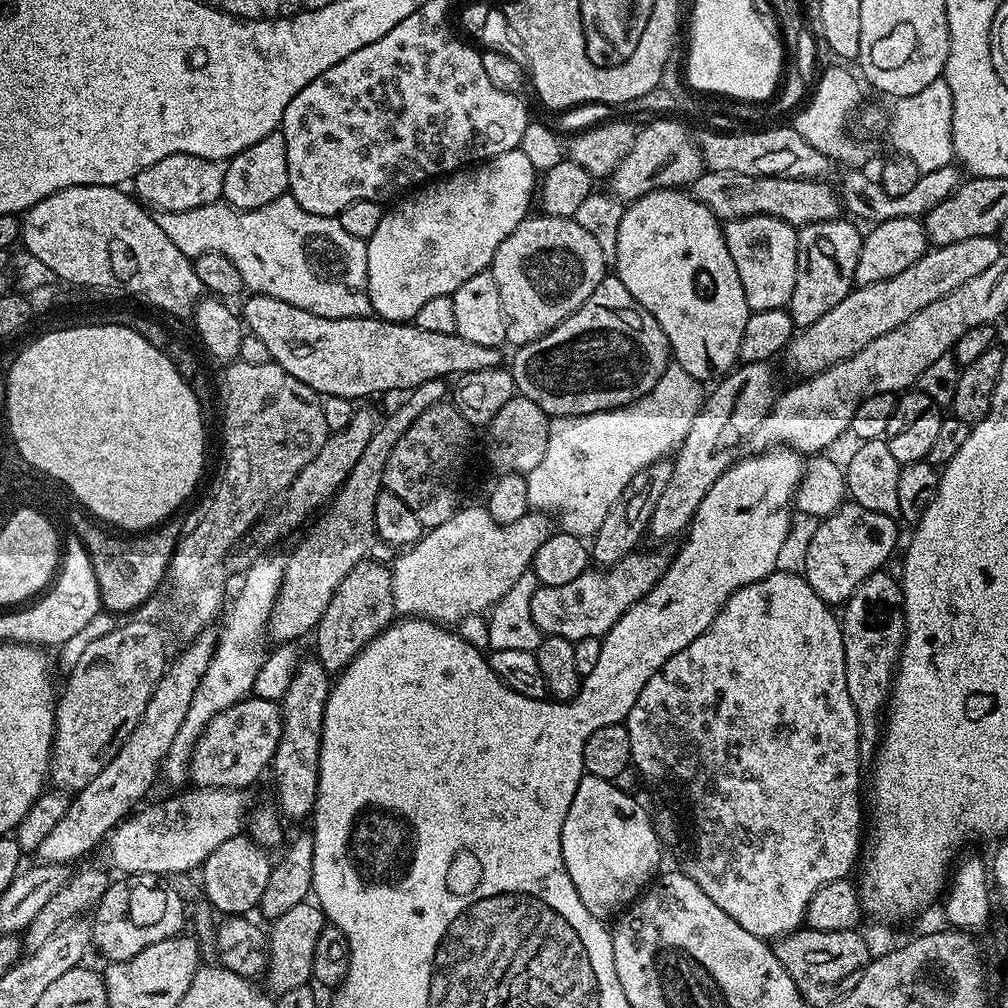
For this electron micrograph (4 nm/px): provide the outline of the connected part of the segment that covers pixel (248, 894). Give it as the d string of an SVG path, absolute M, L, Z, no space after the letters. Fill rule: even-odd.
M241 834L234 838L226 838L222 846L214 849L214 854L206 858L199 869L198 880L202 885L202 896L212 904L217 913L225 917L244 916L257 907L266 891L266 882L270 879L273 861L268 860L269 853L261 848L251 835Z

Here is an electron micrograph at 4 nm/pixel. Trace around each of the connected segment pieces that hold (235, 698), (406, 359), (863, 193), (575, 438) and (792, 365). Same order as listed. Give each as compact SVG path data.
M276 550L269 551L249 564L246 571L243 573L244 585L240 588L240 593L236 596L236 601L231 604L227 612L223 615L222 621L224 625L218 628L218 635L216 638L216 649L210 658L210 666L206 666L206 674L202 674L202 682L198 682L198 690L194 690L194 702L190 702L190 710L186 714L186 719L182 721L182 726L178 730L178 735L174 738L174 743L171 744L170 750L166 754L162 765L163 779L168 779L172 784L189 783L188 779L188 763L192 757L194 746L198 742L200 735L206 730L208 723L212 721L222 710L226 710L231 704L237 704L239 700L247 700L249 696L253 695L253 688L255 686L255 678L258 677L258 672L266 657L266 649L260 645L260 636L262 640L262 633L265 631L268 623L268 615L276 601L278 590L282 586L282 578L284 577L284 561L283 555L279 556Z
M252 294L247 298L249 300L244 304L244 312L242 308L245 329L251 335L262 338L266 350L270 350L272 355L271 363L282 366L286 374L294 374L298 382L306 382L306 386L310 386L324 398L341 396L346 400L360 402L363 396L376 396L379 392L403 393L422 386L422 382L427 380L444 380L485 372L491 368L499 368L502 364L500 348L466 342L466 338L455 331L450 334L434 334L430 330L418 330L414 322L381 320L375 314L358 318L322 318L318 314L310 314L310 310L290 306L290 302L282 302L278 298L259 294Z
M949 166L920 175L914 190L910 190L906 194L891 196L886 194L886 190L882 190L879 179L872 177L871 180L867 176L867 171L848 170L844 173L846 173L844 181L841 182L840 188L838 186L838 196L843 207L845 209L848 207L853 212L851 215L857 221L868 220L867 222L872 224L880 224L883 220L890 218L910 218L911 216L922 218L931 208L938 206L938 202L942 202L950 194L954 194L954 190L959 188L962 183L961 169L956 166Z
M669 363L668 368L658 378L652 392L641 400L616 408L612 412L595 412L585 416L557 416L547 425L548 441L546 454L535 472L527 473L529 502L535 511L545 514L557 512L560 515L559 527L565 532L581 538L592 538L602 526L607 512L618 502L625 486L639 471L652 463L671 457L684 443L690 422L700 413L700 405L706 395L701 381L693 380L678 363Z
M996 236L965 238L962 242L950 242L950 246L933 247L925 252L922 258L918 258L918 262L914 262L914 266L906 266L906 270L902 270L902 274L894 274L894 278L853 287L848 296L842 298L842 302L838 302L838 306L834 306L834 310L822 314L822 318L818 318L818 322L814 322L808 328L799 329L793 335L792 341L788 343L788 347L782 353L782 361L784 360L785 366L790 371L797 372L797 377L807 378L830 370L830 366L838 366L838 362L846 362L850 358L854 358L854 354L858 354L858 350L870 346L870 342L874 342L874 338L882 338L882 334L890 334L890 330L894 330L894 326L902 326L902 322L906 322L906 318L914 318L914 314L918 314L918 310L922 310L922 306L930 306L930 302L938 302L938 298L950 294L950 290L958 290L958 286L962 286L962 282L970 282L970 278L982 274L982 270L994 266L994 262L998 262L1001 251L1002 244Z

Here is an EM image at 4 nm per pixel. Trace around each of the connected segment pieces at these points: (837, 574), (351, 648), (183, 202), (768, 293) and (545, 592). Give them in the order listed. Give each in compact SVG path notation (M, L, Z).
M851 502L843 503L836 512L821 519L808 540L802 569L802 575L814 594L818 594L818 598L825 600L829 606L843 605L862 581L887 565L884 563L891 558L900 540L896 524L891 516L874 514L874 510L866 510L866 506Z
M365 558L342 578L338 590L334 590L334 598L330 598L330 606L326 606L326 614L318 622L314 639L316 639L315 659L320 661L329 674L339 674L345 666L362 651L362 649L393 623L397 615L392 597L392 569L387 563L380 563Z
M170 154L154 166L146 166L134 181L135 195L141 204L157 213L194 210L198 206L217 203L223 197L222 182L226 182L227 163L222 160L198 158L194 154Z
M748 216L723 225L726 250L734 258L749 309L754 312L784 308L794 294L797 229L772 216Z
M635 550L629 553L616 565L593 567L589 571L578 574L578 578L574 578L574 582L566 582L566 586L537 587L534 598L530 602L530 616L534 626L538 626L538 630L544 636L557 636L573 642L591 636L603 638L620 621L622 616L630 610L630 606L639 602L659 582L662 574L669 566L669 553L642 551Z

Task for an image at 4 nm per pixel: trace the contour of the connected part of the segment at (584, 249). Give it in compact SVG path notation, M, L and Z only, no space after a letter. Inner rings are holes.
M529 215L498 246L490 269L494 282L498 282L498 298L502 298L507 343L529 344L554 330L594 294L594 286L606 275L604 267L602 247L576 220Z

